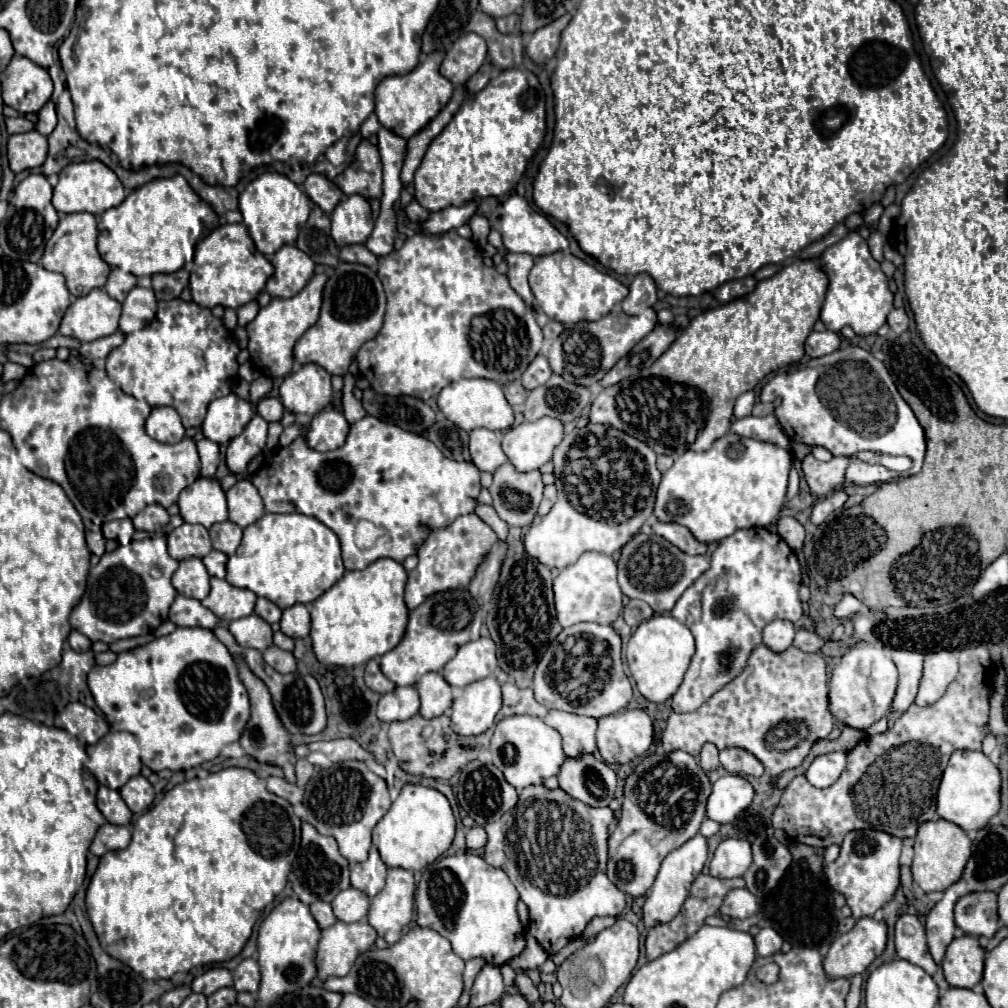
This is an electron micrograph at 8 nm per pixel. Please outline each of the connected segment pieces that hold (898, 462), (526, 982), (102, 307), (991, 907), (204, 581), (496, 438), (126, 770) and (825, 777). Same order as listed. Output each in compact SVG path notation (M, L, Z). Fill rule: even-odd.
M860 452L858 453L858 458L864 460L865 462L870 462L872 464L882 464L886 468L896 471L902 472L908 470L912 466L912 462L908 457L900 456L888 456L885 454L874 454L871 452ZM868 453L868 459L867 459Z
M518 974L518 976L516 976L516 988L518 988L518 992L520 992L530 1004L540 1002L540 994L538 994L536 986L532 984L532 980L530 980L526 974Z
M96 288L70 304L60 322L60 334L90 342L114 334L118 330L118 320L120 302L110 298L102 288Z
M996 892L970 894L960 898L954 908L956 926L970 936L992 938L1000 928L996 912Z
M188 558L180 562L172 576L172 584L180 594L202 600L210 592L210 574L200 558Z
M476 428L470 432L470 454L478 470L484 472L494 472L504 462L508 462L500 446L500 434L488 428Z
M108 732L94 746L88 746L86 752L86 768L102 786L118 790L132 776L140 774L140 748L128 732Z
M830 752L816 756L804 776L812 786L828 788L838 780L844 768L846 768L846 752Z

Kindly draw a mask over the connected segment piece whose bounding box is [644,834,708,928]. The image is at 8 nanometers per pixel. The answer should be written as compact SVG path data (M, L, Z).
M696 834L694 838L690 838L688 842L684 842L680 848L672 850L664 862L662 868L654 880L654 886L648 892L646 904L644 904L644 924L646 928L652 928L660 922L670 922L682 908L684 900L688 898L690 886L694 882L694 878L702 872L704 864L708 860L708 840L702 834Z

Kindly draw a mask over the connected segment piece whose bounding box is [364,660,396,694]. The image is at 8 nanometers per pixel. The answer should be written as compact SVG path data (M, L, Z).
M370 660L366 664L366 672L364 672L364 682L368 684L368 688L372 688L378 694L386 694L392 692L392 688L396 688L396 684L392 684L392 680L388 680L382 670L378 660Z

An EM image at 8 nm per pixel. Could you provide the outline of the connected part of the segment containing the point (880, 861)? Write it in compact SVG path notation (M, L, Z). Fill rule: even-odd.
M854 830L846 834L840 856L834 862L824 864L824 876L830 888L846 898L846 904L852 910L852 918L858 920L872 916L892 900L900 884L900 850L902 840L896 836L880 830Z

